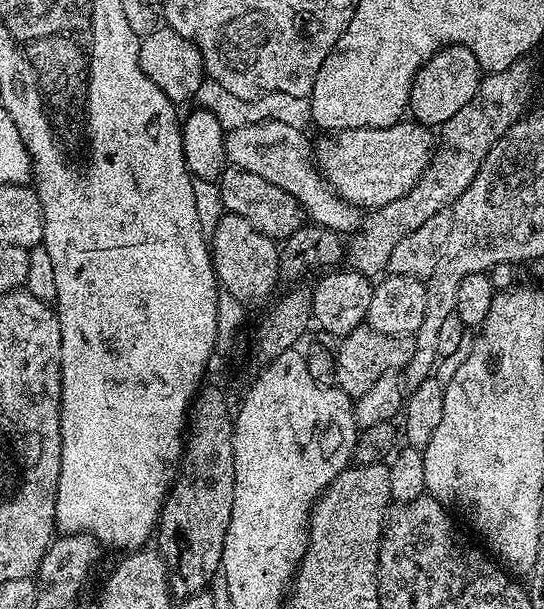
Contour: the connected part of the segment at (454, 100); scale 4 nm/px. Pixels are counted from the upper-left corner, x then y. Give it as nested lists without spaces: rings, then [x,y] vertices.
[[[445,45],[414,73],[408,106],[412,119],[428,128],[441,127],[474,97],[482,75],[482,66],[469,47]]]

